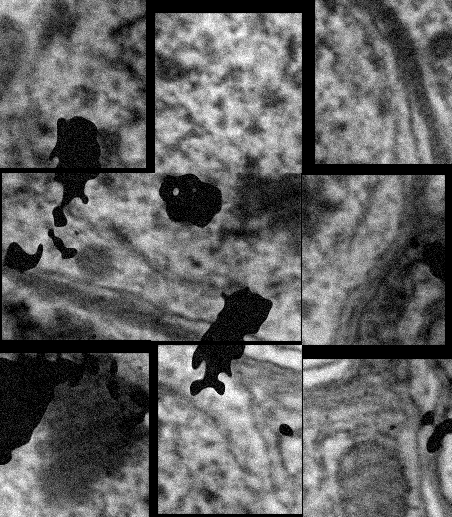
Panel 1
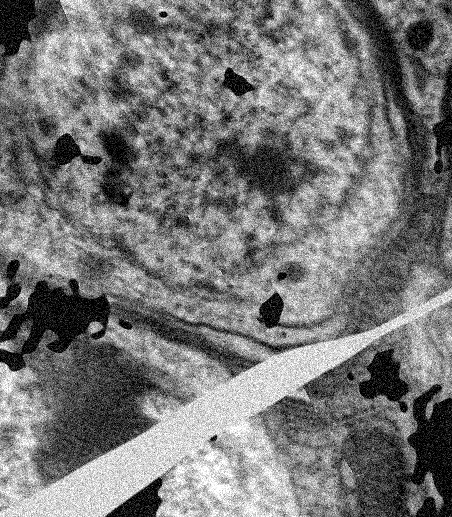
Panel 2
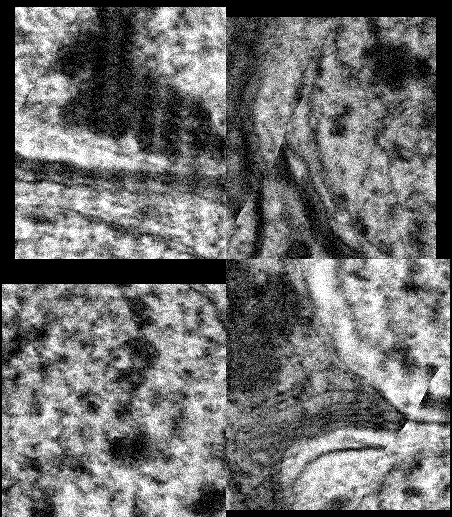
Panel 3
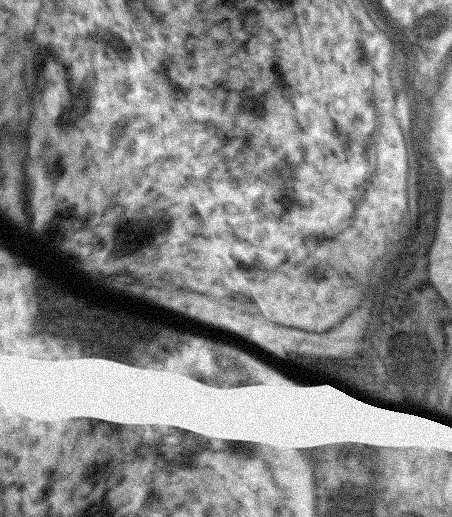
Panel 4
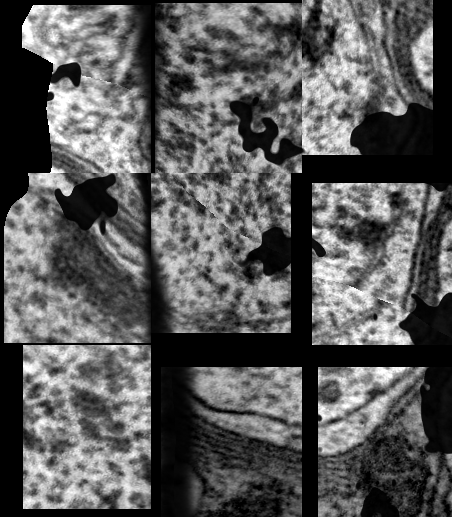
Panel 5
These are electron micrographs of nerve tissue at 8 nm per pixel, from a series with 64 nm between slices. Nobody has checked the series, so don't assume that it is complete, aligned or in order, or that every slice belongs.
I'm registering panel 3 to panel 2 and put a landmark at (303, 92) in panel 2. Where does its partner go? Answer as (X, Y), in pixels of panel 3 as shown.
(385, 158)

